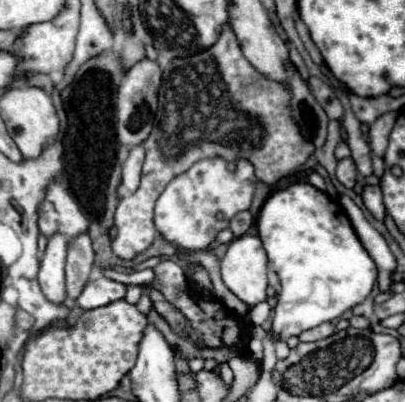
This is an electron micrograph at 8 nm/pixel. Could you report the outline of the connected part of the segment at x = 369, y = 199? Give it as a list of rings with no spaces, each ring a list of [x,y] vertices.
[[[368,186],[362,194],[364,198],[364,204],[366,208],[370,210],[370,214],[374,218],[378,218],[380,222],[384,222],[384,216],[386,216],[386,210],[384,210],[384,202],[382,202],[382,190],[380,186]]]

